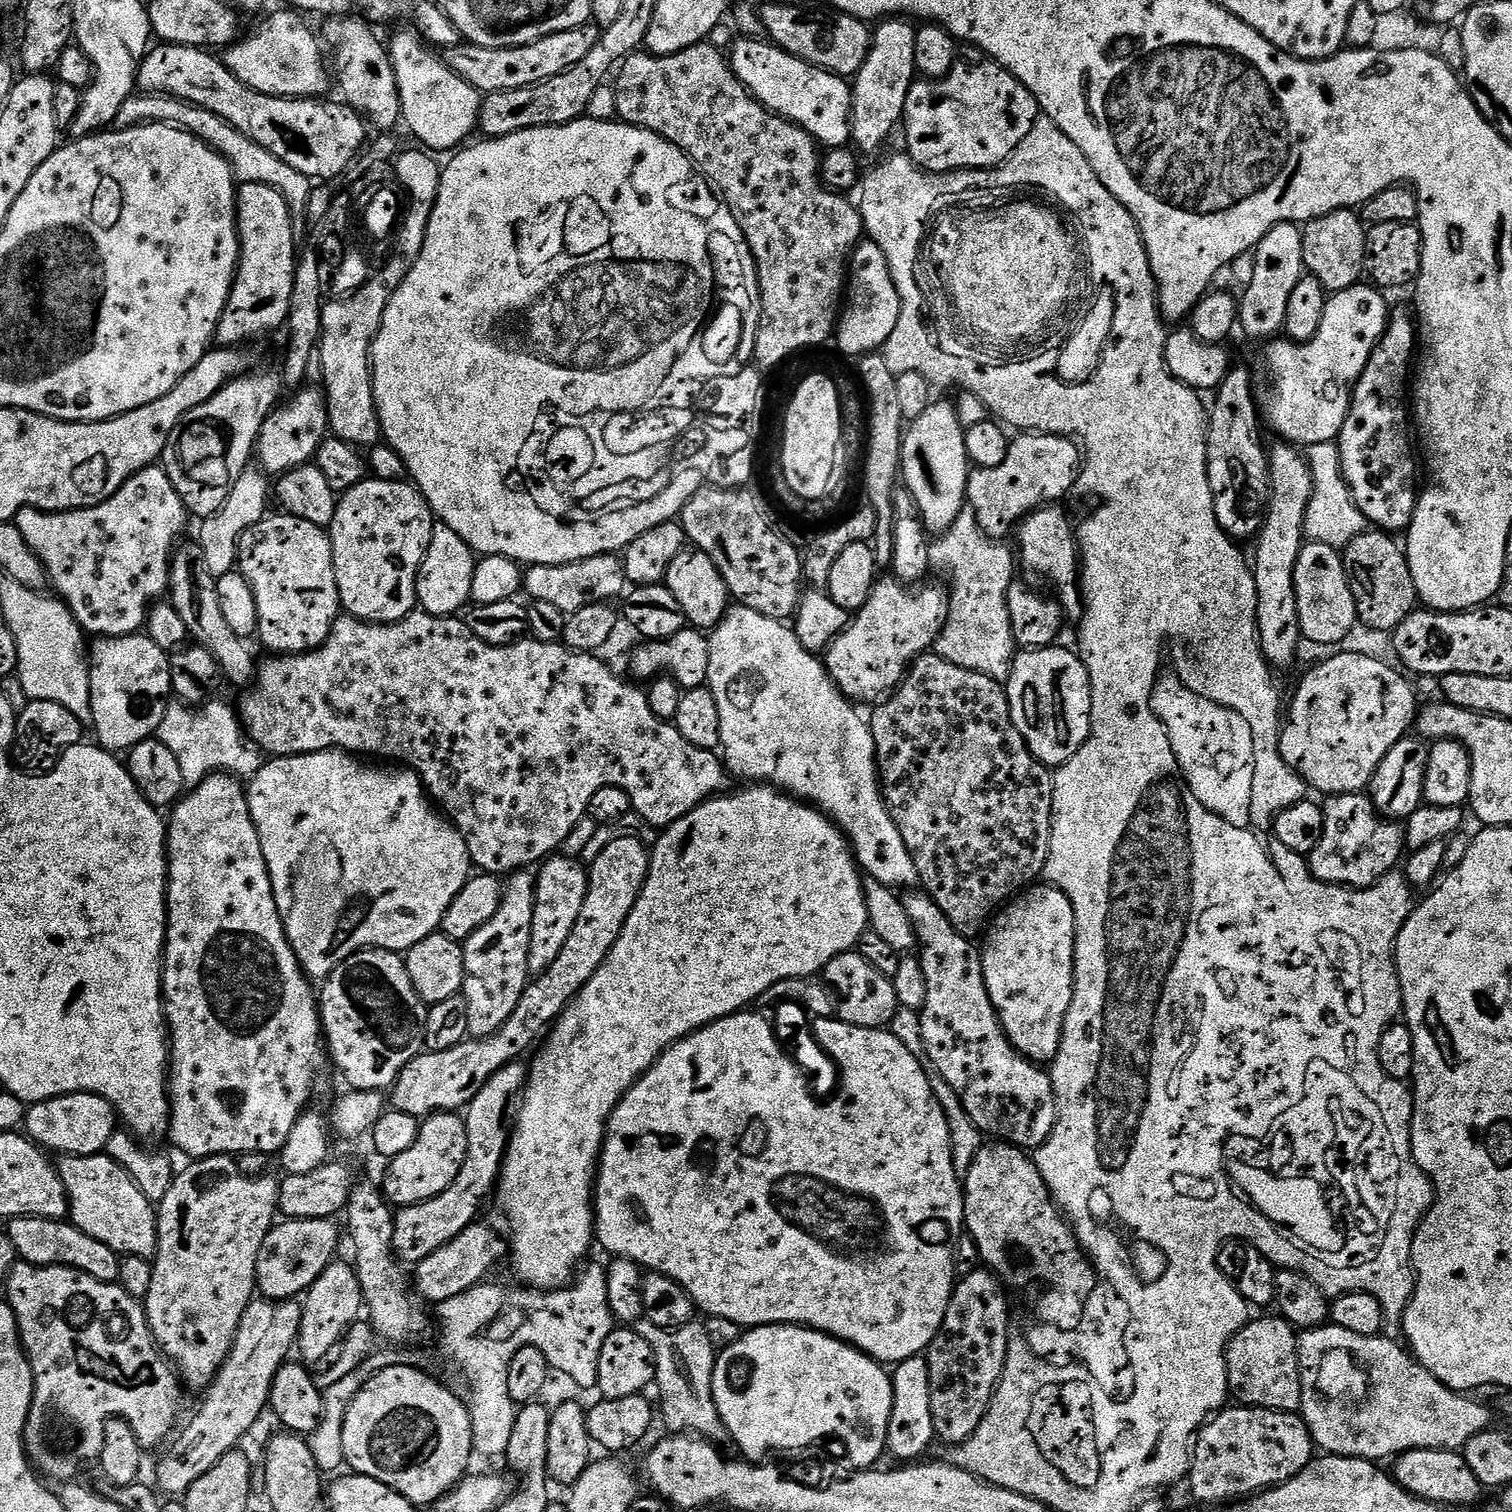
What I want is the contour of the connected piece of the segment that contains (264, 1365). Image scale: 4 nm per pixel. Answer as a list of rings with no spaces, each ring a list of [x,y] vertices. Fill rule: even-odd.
[[[256,1298],[249,1304],[242,1314],[230,1354],[203,1393],[204,1405],[185,1426],[184,1437],[161,1458],[156,1468],[155,1483],[161,1493],[169,1492],[168,1496],[172,1498],[183,1497],[206,1470],[233,1451],[239,1445],[236,1443],[259,1422],[264,1408],[266,1412],[269,1407],[278,1370],[297,1347],[303,1313],[303,1307],[295,1299]]]

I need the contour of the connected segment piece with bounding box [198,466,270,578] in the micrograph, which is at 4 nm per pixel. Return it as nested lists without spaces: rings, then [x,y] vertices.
[[[249,466],[242,474],[242,478],[238,478],[238,482],[234,482],[234,490],[230,490],[230,498],[226,498],[226,502],[222,502],[220,509],[199,521],[198,543],[202,550],[204,565],[210,575],[219,578],[237,567],[242,534],[246,534],[246,530],[250,530],[258,521],[263,520],[269,511],[270,480],[268,484],[267,479],[269,480],[269,477],[263,468]]]

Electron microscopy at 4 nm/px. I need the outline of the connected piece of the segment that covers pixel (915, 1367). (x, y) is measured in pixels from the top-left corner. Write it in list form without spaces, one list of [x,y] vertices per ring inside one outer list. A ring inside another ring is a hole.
[[[923,1355],[906,1358],[901,1364],[895,1365],[890,1372],[892,1378],[892,1409],[890,1410],[890,1426],[886,1430],[886,1452],[896,1462],[916,1462],[920,1456],[936,1440],[934,1417],[930,1415],[930,1370],[928,1361]]]

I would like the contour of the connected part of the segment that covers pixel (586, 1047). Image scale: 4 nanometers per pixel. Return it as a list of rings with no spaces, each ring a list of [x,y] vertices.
[[[760,782],[744,787],[748,788],[741,792],[717,794],[712,799],[705,800],[703,804],[690,810],[690,814],[659,833],[660,841],[656,848],[654,844],[650,852],[644,889],[630,910],[630,918],[626,918],[626,926],[622,926],[622,934],[618,934],[618,942],[614,942],[610,954],[606,954],[606,962],[598,966],[594,978],[590,978],[590,982],[582,986],[576,999],[564,1007],[564,1012],[539,1045],[540,1053],[538,1048],[531,1057],[533,1060],[528,1068],[528,1083],[522,1093],[522,1103],[514,1116],[508,1152],[504,1155],[504,1165],[500,1167],[500,1178],[494,1193],[494,1200],[500,1203],[501,1210],[512,1223],[510,1261],[512,1260],[512,1272],[520,1279],[517,1281],[521,1285],[537,1290],[555,1290],[567,1288],[573,1283],[581,1267],[580,1259],[591,1250],[592,1244],[594,1248],[594,1181],[598,1176],[598,1161],[608,1119],[618,1102],[644,1073],[652,1069],[652,1064],[658,1057],[691,1032],[755,1005],[760,996],[779,980],[815,977],[835,956],[853,951],[859,945],[862,934],[869,931],[862,872],[855,855],[850,851],[848,838],[840,827],[829,816],[825,816],[821,809],[775,787],[765,786]]]

